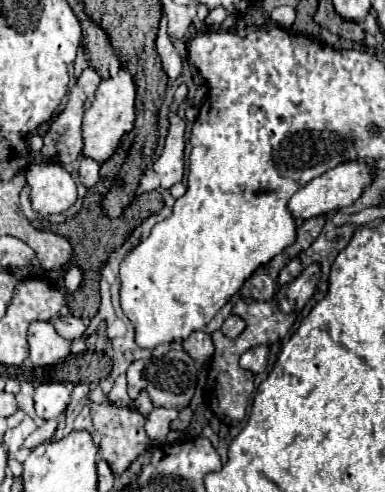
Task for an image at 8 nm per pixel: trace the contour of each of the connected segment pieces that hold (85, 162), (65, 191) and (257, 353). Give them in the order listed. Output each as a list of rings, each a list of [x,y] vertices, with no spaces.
[[[82,158],[80,160],[80,182],[86,188],[92,188],[98,182],[98,170],[100,170],[100,164],[96,160]]]
[[[32,164],[26,180],[32,188],[32,208],[40,214],[66,212],[78,198],[76,182],[62,164]]]
[[[254,346],[246,350],[240,358],[240,366],[254,374],[262,372],[266,368],[266,362],[268,362],[268,346]]]

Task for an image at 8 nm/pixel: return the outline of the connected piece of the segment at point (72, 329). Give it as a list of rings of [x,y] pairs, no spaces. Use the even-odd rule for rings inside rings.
[[[72,314],[58,316],[52,324],[54,324],[56,332],[58,332],[62,338],[70,340],[70,342],[72,342],[72,340],[76,340],[76,338],[82,338],[82,336],[84,336],[84,332],[86,332],[86,324],[84,324],[80,318],[72,316]]]

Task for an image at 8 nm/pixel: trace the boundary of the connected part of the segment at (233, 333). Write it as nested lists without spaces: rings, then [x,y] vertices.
[[[230,316],[230,318],[226,318],[226,322],[224,322],[224,326],[222,326],[222,332],[224,332],[228,338],[236,338],[236,336],[242,334],[244,328],[246,328],[246,324],[244,324],[244,320],[242,320],[240,316]]]

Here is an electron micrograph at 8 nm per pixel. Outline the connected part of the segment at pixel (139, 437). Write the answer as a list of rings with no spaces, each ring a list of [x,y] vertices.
[[[110,402],[90,404],[90,414],[92,414],[92,422],[96,428],[96,436],[98,436],[100,456],[110,464],[112,472],[120,476],[136,460],[136,456],[142,454],[146,448],[146,442],[148,442],[148,434],[144,430],[146,418],[134,408],[120,408]]]

